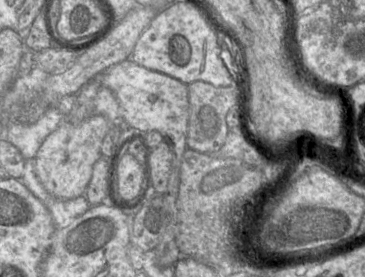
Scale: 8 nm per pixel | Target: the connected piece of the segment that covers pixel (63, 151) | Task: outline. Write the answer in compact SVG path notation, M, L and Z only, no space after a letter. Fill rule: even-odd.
M94 115L79 124L64 121L50 133L34 157L35 173L43 187L62 200L83 196L91 180L93 166L102 156L101 145L110 129L110 120Z

